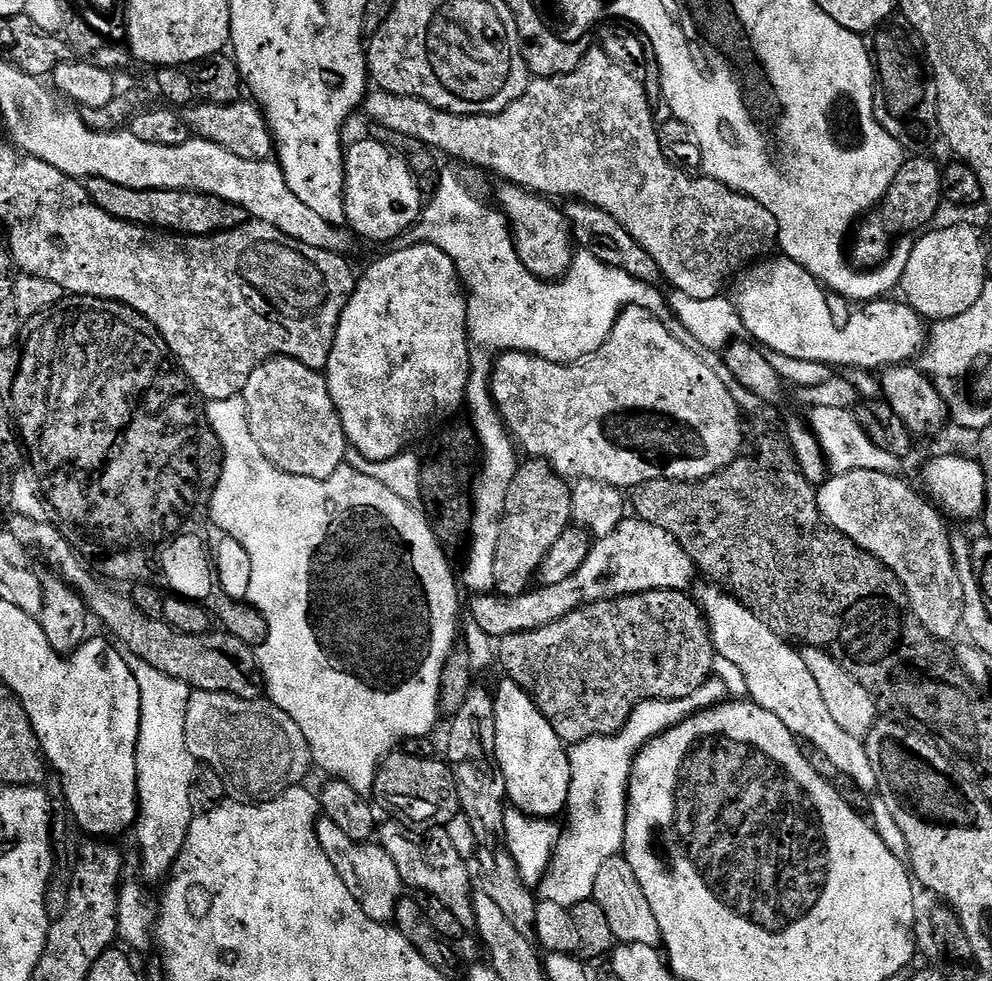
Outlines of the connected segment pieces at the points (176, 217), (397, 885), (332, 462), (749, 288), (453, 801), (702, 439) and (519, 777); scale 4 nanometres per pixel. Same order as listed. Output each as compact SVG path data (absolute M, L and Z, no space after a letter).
M97 176L87 181L86 187L92 201L114 218L181 236L213 236L219 232L234 230L248 223L250 219L247 210L242 206L205 192L183 188L138 190L130 186L118 186L118 182L106 182L106 178Z
M323 816L317 819L316 837L347 890L358 901L368 918L380 923L389 923L394 917L397 902L403 897L403 873L398 870L393 858L376 842L363 842L347 837L338 824Z
M275 356L252 371L242 395L248 407L250 434L254 434L258 450L262 450L278 470L302 478L325 480L345 463L344 455L350 452L350 445L344 436L338 410L330 398L328 378L323 371L302 366L300 360L291 360L289 356Z
M785 256L777 257L759 261L739 275L736 294L732 296L747 335L754 336L752 338L765 349L802 361L822 361L833 368L842 366L877 370L890 368L893 364L907 364L923 349L926 321L906 302L892 300L896 298L881 298L865 303L857 307L860 309L839 328L827 300L827 291L820 281L814 279L800 263Z
M403 750L393 751L380 763L371 795L381 809L384 807L389 812L391 819L420 830L443 829L461 813L458 790L447 763L440 758L414 758Z
M625 308L624 312L614 322L614 330L610 330L610 338L592 356L585 360L578 360L575 364L555 364L528 352L502 352L496 357L492 369L492 401L500 412L500 417L508 425L513 441L519 451L528 458L546 460L558 475L575 482L583 478L600 479L621 490L635 490L640 485L651 480L705 480L716 472L721 472L726 466L733 464L737 456L741 455L744 444L744 424L742 413L730 390L722 386L722 378L702 362L700 352L687 348L654 314L644 308Z
M507 678L494 688L494 722L496 723L496 746L494 755L496 763L500 766L500 773L504 779L504 791L509 805L517 812L523 812L525 816L538 816L541 818L556 818L567 809L568 795L570 794L570 782L572 771L568 761L569 749L554 734L554 726L546 722L544 715L538 710L538 706L532 701L531 696Z

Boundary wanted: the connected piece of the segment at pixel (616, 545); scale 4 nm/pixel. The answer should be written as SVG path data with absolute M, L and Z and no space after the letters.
M625 518L608 537L593 543L586 562L582 562L571 576L558 582L558 586L537 587L525 592L522 598L505 598L499 594L480 596L472 604L472 616L486 635L503 638L550 626L584 604L633 596L639 592L688 590L695 576L698 576L695 562L676 539L662 530L662 526L654 526L639 518Z

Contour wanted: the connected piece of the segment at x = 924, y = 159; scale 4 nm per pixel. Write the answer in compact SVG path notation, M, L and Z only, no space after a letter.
M928 154L909 155L901 163L883 200L871 212L865 212L855 225L850 236L851 263L860 270L879 268L892 255L893 247L903 237L900 236L903 232L919 233L933 223L931 220L935 218L943 200L941 165L936 165Z

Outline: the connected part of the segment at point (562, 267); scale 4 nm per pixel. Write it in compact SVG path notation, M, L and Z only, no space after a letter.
M508 182L503 187L498 204L508 219L512 239L516 241L516 252L522 258L526 270L542 280L553 282L567 276L568 269L572 267L574 237L563 211L559 207L555 208L551 199L529 192L518 184Z

